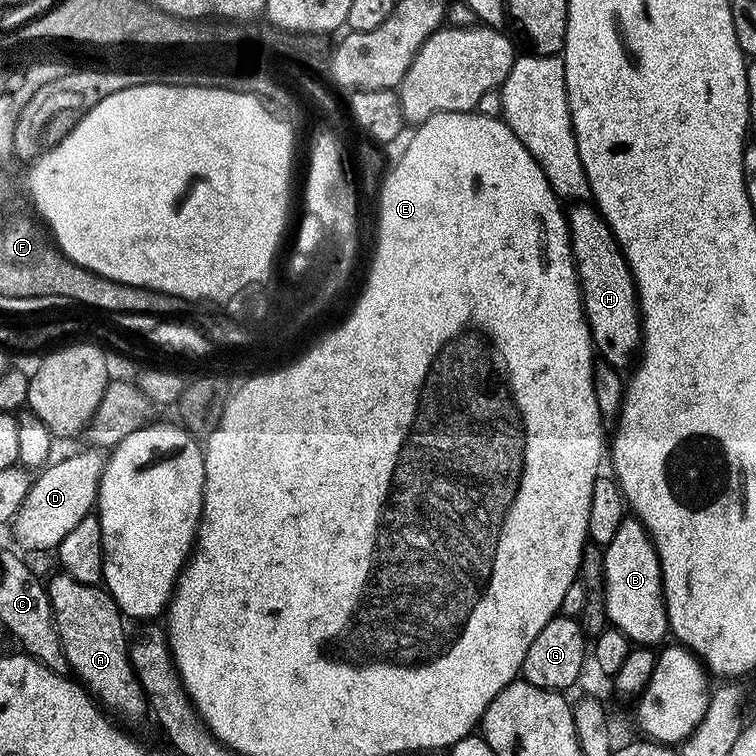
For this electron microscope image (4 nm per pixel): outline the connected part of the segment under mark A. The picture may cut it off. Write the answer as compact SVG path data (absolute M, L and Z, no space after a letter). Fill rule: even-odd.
M63 570L57 573L57 576L47 577L46 587L52 619L56 622L56 633L60 636L69 669L73 673L76 671L75 679L109 713L117 712L124 720L142 719L144 712L146 716L149 711L148 698L132 669L132 659L128 657L130 636L124 633L124 613L107 588L78 582Z

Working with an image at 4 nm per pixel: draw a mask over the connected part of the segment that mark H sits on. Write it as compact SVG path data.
M576 202L567 209L568 237L572 239L572 261L576 263L576 277L580 280L580 300L584 304L584 316L588 320L588 333L592 336L592 347L599 359L605 360L611 368L631 369L634 357L642 348L640 327L640 299L636 296L636 283L630 266L614 238L610 226L604 220L600 209L588 202Z

